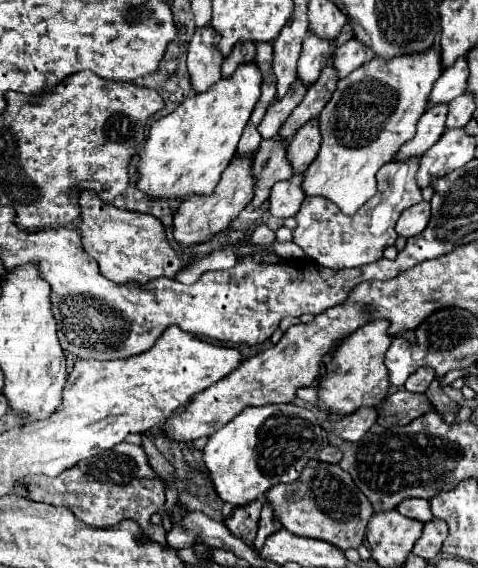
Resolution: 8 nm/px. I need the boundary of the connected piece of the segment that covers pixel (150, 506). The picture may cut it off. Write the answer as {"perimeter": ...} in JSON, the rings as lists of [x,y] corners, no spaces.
{"perimeter":[[[122,442],[108,454],[104,452],[98,454],[96,458],[84,460],[56,478],[30,476],[26,478],[26,484],[28,484],[28,498],[54,506],[64,506],[70,512],[74,512],[76,518],[80,518],[90,526],[106,528],[118,524],[120,520],[130,518],[136,520],[152,540],[160,542],[162,538],[166,538],[166,530],[150,522],[150,516],[164,506],[166,500],[164,484],[150,468],[142,446]]]}

